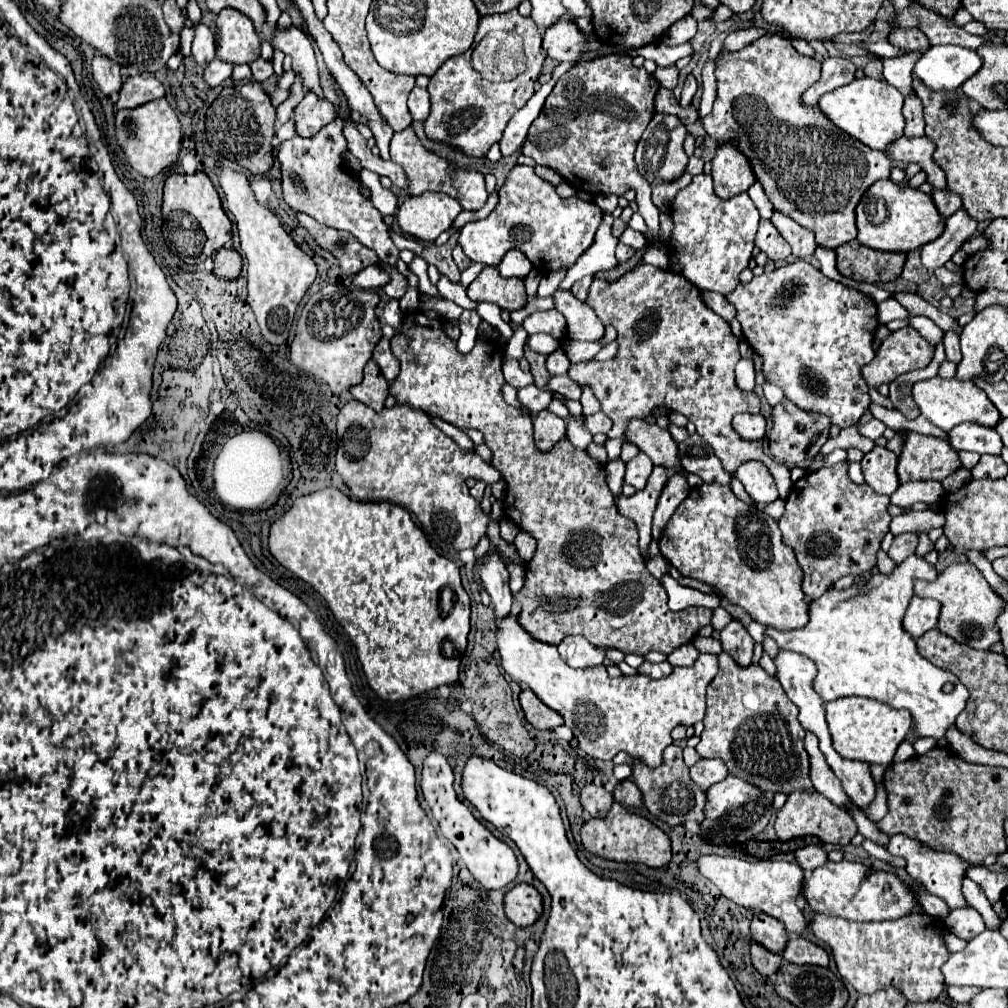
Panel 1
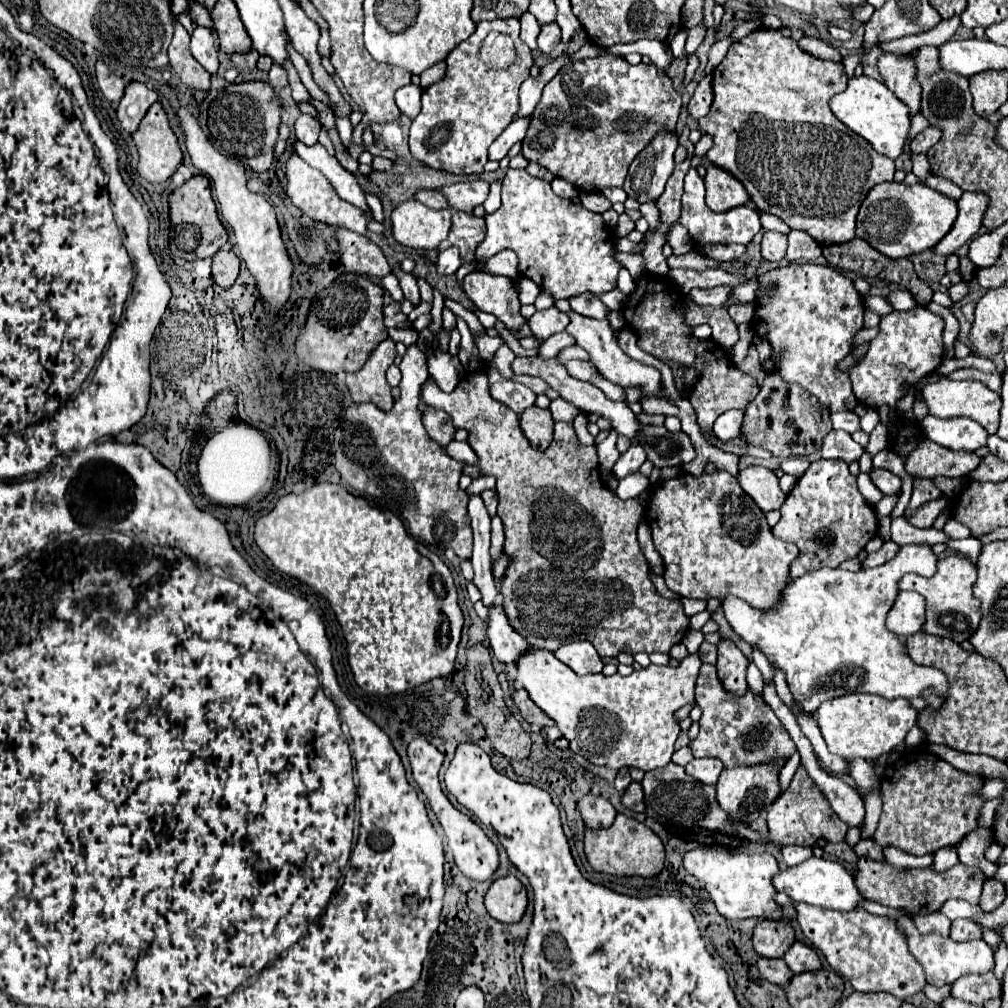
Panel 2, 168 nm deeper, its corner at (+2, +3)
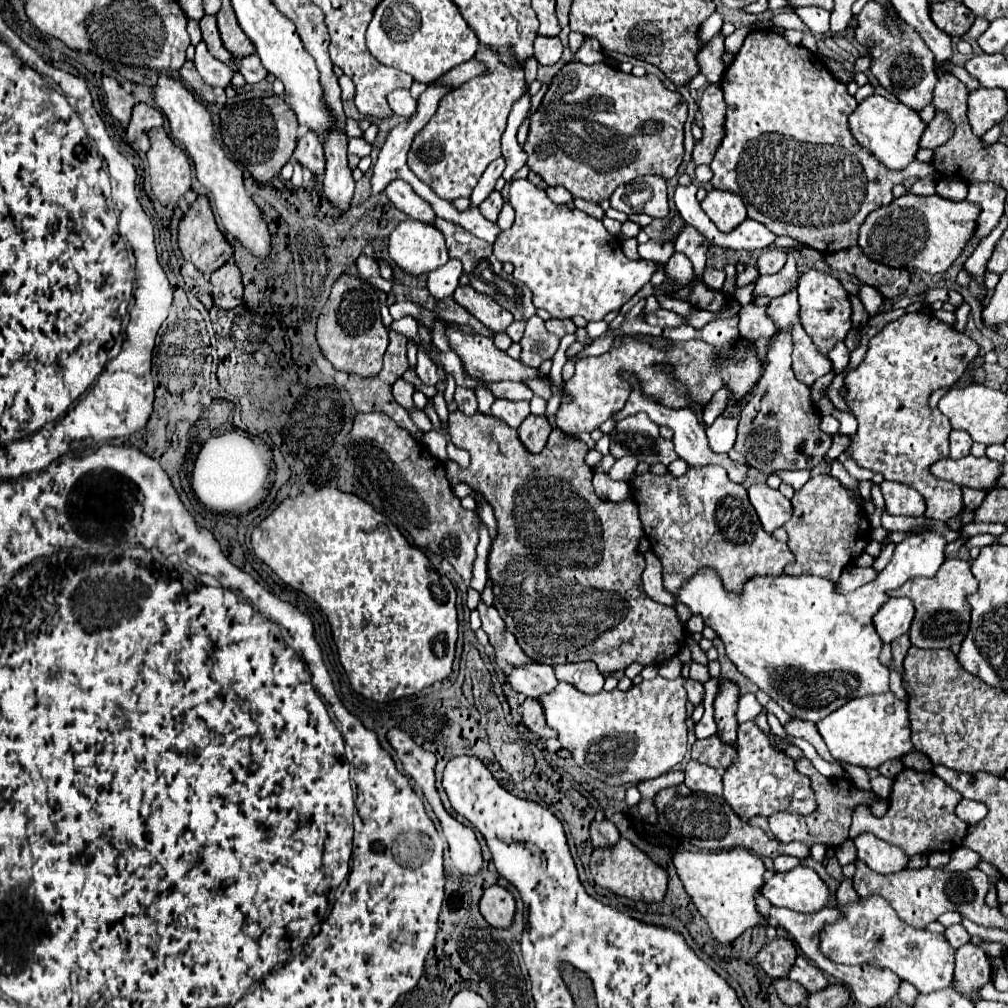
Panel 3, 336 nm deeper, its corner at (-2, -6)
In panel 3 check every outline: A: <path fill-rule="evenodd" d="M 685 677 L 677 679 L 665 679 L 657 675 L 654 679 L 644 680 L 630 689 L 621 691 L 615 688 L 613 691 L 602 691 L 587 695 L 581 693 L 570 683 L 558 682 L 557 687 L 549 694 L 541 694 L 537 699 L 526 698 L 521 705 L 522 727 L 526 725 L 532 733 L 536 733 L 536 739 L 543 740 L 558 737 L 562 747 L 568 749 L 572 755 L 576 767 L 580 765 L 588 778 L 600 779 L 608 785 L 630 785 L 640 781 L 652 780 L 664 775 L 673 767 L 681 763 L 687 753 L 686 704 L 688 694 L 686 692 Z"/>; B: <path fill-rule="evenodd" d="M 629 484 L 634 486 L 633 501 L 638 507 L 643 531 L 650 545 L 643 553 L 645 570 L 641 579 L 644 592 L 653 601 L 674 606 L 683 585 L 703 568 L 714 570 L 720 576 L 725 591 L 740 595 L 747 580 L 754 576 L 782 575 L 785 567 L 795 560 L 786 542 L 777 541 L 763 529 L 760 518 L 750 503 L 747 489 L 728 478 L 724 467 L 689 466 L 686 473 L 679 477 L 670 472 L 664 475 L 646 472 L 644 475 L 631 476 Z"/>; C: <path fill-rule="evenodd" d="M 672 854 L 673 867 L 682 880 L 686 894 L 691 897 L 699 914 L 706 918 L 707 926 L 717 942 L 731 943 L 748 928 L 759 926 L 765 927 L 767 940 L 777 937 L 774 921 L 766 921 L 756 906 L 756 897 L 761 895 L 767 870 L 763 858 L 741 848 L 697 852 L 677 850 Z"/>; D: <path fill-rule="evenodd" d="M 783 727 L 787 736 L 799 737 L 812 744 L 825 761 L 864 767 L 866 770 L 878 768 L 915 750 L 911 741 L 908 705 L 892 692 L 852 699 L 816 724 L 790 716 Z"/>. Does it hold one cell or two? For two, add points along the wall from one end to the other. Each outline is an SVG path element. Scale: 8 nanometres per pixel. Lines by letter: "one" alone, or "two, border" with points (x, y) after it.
A: two, border (537, 699), (546, 723), (556, 732), (557, 736)
B: two, border (650, 547), (662, 565), (663, 587), (676, 598)
C: one
D: two, border (816, 724), (815, 727), (818, 733), (835, 761)

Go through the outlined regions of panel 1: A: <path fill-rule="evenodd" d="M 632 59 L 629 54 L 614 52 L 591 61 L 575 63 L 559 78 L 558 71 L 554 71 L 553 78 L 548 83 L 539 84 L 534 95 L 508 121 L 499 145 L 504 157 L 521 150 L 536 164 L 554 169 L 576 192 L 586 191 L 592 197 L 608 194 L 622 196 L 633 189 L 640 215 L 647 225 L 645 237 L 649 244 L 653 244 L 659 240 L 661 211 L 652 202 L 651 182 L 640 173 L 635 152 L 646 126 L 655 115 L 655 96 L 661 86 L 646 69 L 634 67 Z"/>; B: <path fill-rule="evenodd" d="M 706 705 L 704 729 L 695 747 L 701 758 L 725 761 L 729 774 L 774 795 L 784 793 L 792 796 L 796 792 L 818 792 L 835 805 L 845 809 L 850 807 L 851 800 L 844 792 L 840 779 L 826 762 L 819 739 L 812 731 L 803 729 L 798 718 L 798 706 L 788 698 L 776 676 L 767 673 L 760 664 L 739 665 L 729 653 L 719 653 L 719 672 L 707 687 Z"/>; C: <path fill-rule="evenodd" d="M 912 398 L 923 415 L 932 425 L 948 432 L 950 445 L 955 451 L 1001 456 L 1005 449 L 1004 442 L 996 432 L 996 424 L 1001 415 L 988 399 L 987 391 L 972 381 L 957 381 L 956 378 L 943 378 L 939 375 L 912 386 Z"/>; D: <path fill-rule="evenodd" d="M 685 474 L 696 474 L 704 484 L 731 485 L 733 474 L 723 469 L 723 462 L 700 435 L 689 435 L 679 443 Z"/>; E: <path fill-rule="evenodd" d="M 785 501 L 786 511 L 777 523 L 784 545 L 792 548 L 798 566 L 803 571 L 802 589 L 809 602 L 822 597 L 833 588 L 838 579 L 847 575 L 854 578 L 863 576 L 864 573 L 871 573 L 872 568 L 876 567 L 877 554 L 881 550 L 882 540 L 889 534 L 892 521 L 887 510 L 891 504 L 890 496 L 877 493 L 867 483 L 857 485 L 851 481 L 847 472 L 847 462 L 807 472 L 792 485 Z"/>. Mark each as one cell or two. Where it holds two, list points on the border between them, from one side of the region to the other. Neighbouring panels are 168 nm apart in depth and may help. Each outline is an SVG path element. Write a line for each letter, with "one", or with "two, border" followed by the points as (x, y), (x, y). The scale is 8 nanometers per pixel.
A: two, border (557, 78), (539, 113), (529, 125), (521, 149)
B: two, border (805, 730), (803, 747), (809, 757), (810, 780), (816, 791)
C: two, border (995, 428), (993, 426), (964, 421), (948, 432)
D: one
E: one

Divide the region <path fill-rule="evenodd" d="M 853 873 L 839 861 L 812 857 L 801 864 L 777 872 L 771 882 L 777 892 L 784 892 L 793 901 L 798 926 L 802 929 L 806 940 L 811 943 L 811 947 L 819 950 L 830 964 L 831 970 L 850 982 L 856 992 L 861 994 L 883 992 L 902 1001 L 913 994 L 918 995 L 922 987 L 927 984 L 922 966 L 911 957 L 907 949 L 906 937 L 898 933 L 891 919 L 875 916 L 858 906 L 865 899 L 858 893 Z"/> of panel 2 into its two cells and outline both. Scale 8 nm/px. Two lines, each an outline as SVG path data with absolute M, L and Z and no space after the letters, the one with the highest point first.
M812 857L807 861L789 866L786 870L776 873L771 882L777 892L784 892L793 902L803 902L813 906L821 906L830 910L848 911L856 909L864 897L858 893L854 883L854 876L850 868L829 859Z
M793 902L796 908L796 920L802 929L806 940L811 947L819 950L824 955L831 970L839 974L842 979L852 984L852 988L858 993L868 994L883 992L905 1001L913 994L918 995L923 986L926 986L926 978L922 966L919 966L915 958L911 957L907 949L906 937L898 933L895 923L888 918L870 914L864 908L857 907L848 911L830 910L821 906Z

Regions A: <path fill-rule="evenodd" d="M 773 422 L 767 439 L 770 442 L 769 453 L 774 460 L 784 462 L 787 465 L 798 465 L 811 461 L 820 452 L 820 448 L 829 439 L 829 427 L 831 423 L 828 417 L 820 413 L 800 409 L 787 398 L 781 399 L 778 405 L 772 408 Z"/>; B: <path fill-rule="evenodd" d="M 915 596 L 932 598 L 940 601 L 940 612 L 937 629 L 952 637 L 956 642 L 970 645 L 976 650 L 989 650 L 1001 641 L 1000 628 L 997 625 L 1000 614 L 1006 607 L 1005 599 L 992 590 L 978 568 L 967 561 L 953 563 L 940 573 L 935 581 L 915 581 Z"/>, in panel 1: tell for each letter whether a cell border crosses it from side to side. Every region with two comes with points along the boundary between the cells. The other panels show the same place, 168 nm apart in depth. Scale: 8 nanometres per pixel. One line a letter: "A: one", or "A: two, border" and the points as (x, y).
A: one
B: one

